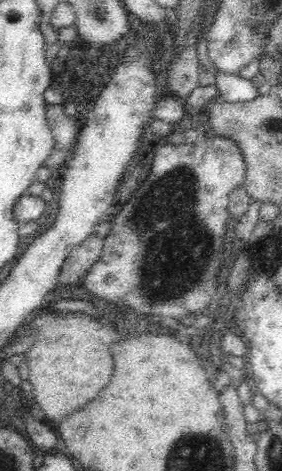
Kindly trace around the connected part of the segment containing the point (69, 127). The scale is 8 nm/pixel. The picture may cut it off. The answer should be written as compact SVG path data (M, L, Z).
M46 103L46 118L48 126L54 133L55 145L52 153L46 159L45 165L49 169L56 169L66 163L72 155L70 149L73 149L77 141L80 125L74 117L66 115L63 104L49 105Z

